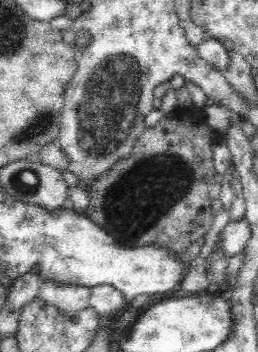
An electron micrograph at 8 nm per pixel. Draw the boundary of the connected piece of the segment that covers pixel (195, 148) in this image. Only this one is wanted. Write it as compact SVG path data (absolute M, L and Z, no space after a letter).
M177 105L172 117L162 117L156 126L147 129L137 139L128 158L122 159L95 179L87 188L89 200L87 209L77 211L77 214L99 225L109 233L109 236L113 236L118 244L127 248L152 244L164 246L177 254L185 253L193 242L197 242L209 232L213 224L212 201L209 194L217 174L213 150L220 139L222 136L208 125L207 114L203 107Z

